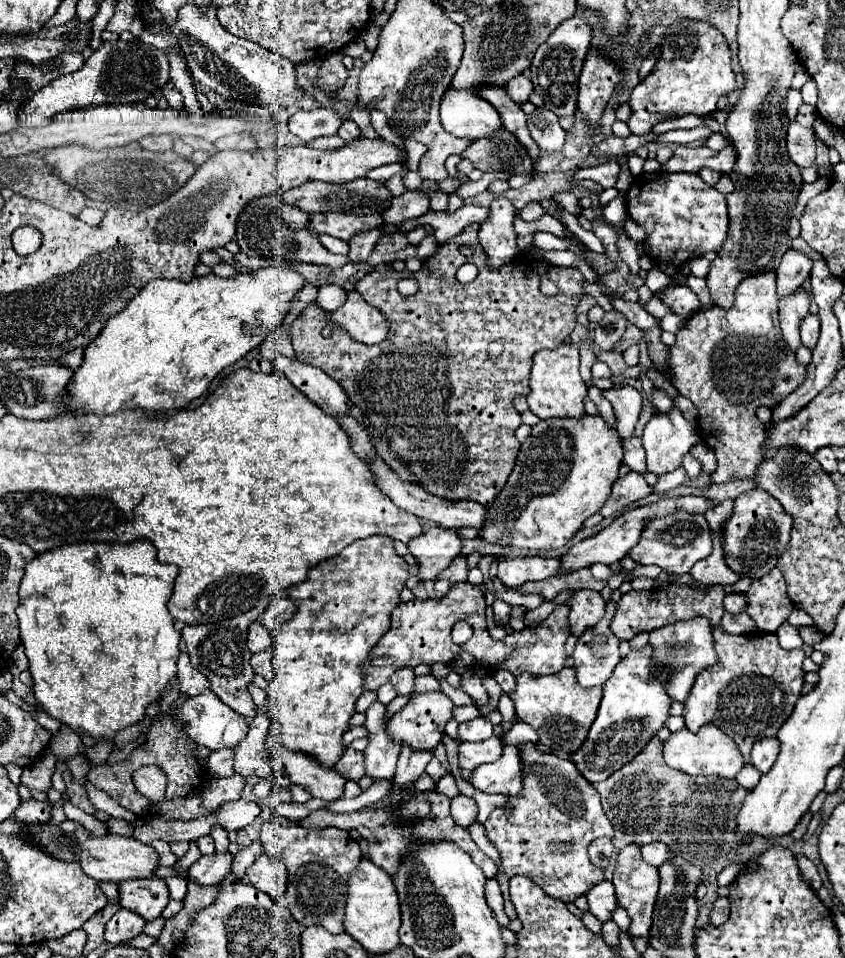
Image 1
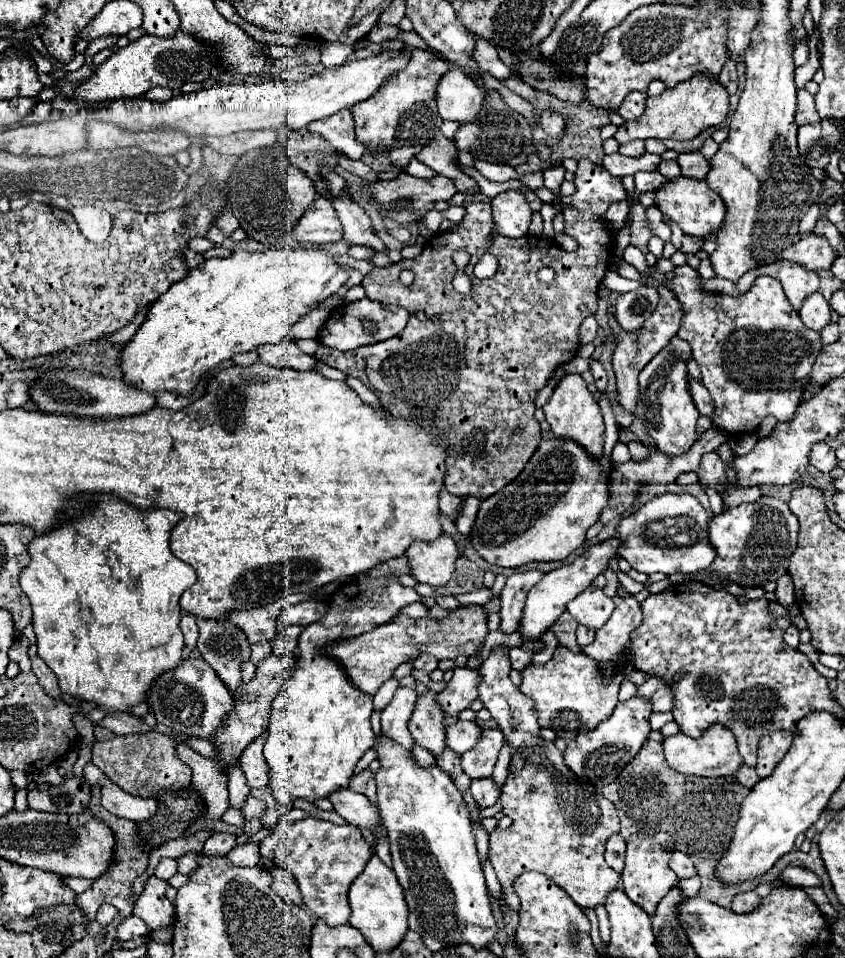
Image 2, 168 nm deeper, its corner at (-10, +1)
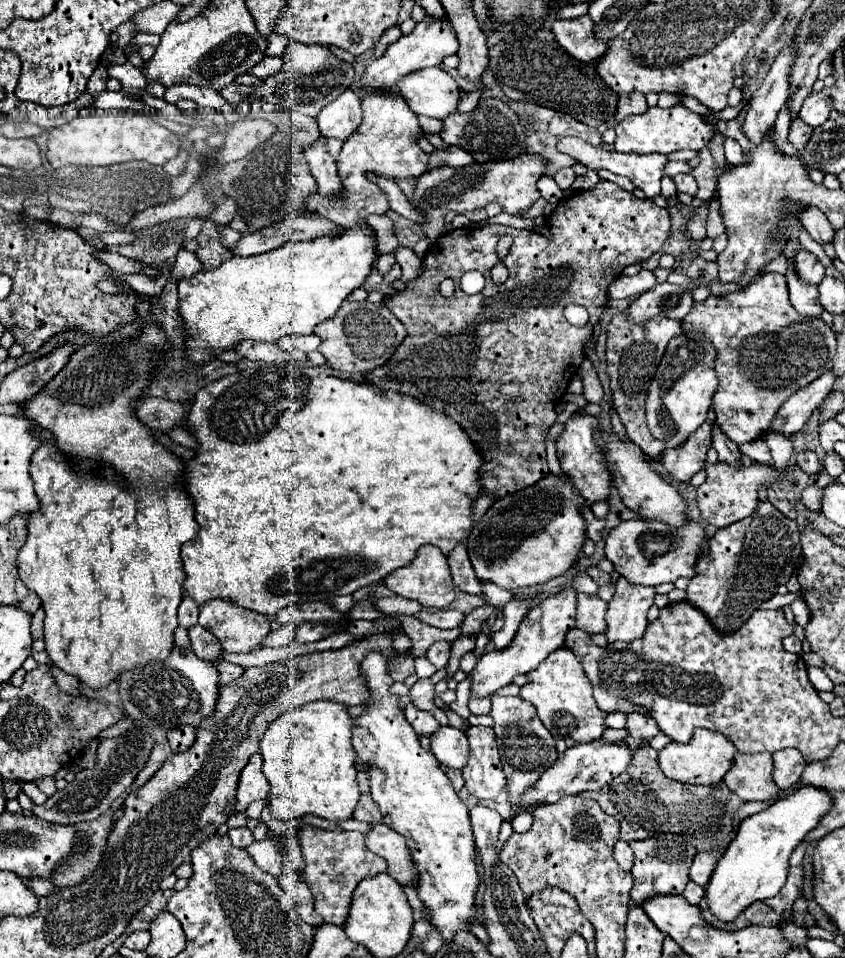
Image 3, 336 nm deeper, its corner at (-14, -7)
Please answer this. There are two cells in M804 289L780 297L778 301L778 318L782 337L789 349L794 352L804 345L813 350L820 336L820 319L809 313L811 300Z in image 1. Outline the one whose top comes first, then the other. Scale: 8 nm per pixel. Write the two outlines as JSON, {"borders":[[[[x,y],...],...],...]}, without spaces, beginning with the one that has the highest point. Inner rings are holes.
{"borders":[[[[804,289],[780,297],[778,301],[778,318],[782,337],[789,349],[794,352],[802,346],[799,327],[801,321],[809,314],[811,300]]],[[[809,313],[802,321],[799,327],[799,334],[804,347],[813,350],[820,336],[820,319],[818,315]]]]}

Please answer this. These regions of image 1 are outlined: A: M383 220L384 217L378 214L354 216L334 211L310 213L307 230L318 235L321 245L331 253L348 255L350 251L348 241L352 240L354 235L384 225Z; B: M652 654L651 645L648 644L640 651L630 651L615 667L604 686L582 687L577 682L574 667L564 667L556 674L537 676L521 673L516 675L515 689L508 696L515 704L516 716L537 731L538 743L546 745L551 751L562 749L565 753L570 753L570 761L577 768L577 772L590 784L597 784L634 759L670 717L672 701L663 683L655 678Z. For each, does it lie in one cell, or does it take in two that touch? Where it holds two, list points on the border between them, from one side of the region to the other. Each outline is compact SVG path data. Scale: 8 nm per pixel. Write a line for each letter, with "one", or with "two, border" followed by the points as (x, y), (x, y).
A: two, border (318, 236), (326, 233), (347, 242)
B: two, border (603, 686), (596, 716), (586, 733), (586, 737), (572, 754)

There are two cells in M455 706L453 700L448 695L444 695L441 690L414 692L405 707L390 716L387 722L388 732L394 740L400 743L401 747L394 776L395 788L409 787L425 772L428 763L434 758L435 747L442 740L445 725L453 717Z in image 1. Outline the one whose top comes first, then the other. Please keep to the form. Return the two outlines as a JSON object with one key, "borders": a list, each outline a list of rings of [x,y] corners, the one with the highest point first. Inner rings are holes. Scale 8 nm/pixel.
{"borders":[[[[441,690],[424,693],[414,692],[405,707],[390,716],[387,722],[390,736],[400,744],[413,746],[413,749],[432,751],[439,745],[445,732],[445,725],[453,717],[455,708],[453,700]]],[[[400,744],[394,787],[409,787],[425,772],[429,762],[434,758],[434,750],[425,751],[413,749],[413,746]]]]}

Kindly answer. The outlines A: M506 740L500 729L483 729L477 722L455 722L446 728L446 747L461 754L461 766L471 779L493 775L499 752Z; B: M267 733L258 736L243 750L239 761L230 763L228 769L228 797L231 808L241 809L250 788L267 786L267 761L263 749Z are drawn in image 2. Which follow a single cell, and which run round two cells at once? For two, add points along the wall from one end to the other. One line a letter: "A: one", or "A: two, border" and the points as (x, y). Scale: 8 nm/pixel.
A: two, border (484, 729), (474, 744), (461, 755)
B: two, border (239, 760), (242, 774), (250, 787)

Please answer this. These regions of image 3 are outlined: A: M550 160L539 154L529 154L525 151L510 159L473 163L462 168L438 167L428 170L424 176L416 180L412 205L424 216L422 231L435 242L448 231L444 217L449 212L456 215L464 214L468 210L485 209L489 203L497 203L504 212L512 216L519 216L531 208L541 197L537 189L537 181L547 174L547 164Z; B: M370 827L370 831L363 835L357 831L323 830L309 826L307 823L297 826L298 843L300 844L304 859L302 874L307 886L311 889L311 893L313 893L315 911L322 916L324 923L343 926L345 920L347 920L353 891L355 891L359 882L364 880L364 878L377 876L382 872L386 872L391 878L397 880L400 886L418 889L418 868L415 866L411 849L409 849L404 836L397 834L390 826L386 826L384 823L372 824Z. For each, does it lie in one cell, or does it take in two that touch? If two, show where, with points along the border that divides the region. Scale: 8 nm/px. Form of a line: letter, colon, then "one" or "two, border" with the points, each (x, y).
A: one
B: two, border (364, 835), (365, 844), (385, 861), (386, 871)

